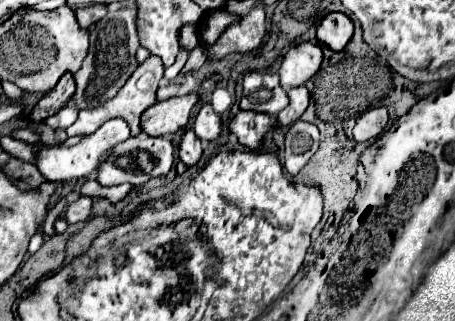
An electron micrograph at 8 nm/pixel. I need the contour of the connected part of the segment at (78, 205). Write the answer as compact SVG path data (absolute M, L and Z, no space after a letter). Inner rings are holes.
M82 196L80 200L76 200L74 204L70 204L66 208L66 220L70 224L86 222L88 218L92 218L92 198L88 198L88 196Z

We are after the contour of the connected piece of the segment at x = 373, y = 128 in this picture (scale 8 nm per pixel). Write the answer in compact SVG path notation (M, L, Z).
M370 108L356 120L354 140L360 142L360 144L376 140L384 132L386 124L388 124L386 108Z

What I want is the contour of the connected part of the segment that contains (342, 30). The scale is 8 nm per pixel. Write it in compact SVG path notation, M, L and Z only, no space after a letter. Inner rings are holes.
M332 12L324 16L318 28L318 40L326 42L326 46L330 46L336 52L342 52L342 48L350 44L352 36L354 36L354 22L342 12Z

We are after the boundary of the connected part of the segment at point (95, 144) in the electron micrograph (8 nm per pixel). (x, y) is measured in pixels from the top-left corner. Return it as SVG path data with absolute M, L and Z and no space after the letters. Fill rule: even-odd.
M112 118L112 120L104 122L90 136L84 136L76 146L70 146L70 148L62 148L62 146L46 148L44 146L44 148L40 148L38 150L38 170L42 172L42 176L46 180L54 180L54 182L68 182L68 180L86 178L94 170L98 170L98 164L102 164L102 160L108 156L110 148L114 148L114 144L120 144L128 136L130 136L128 122L124 118Z

